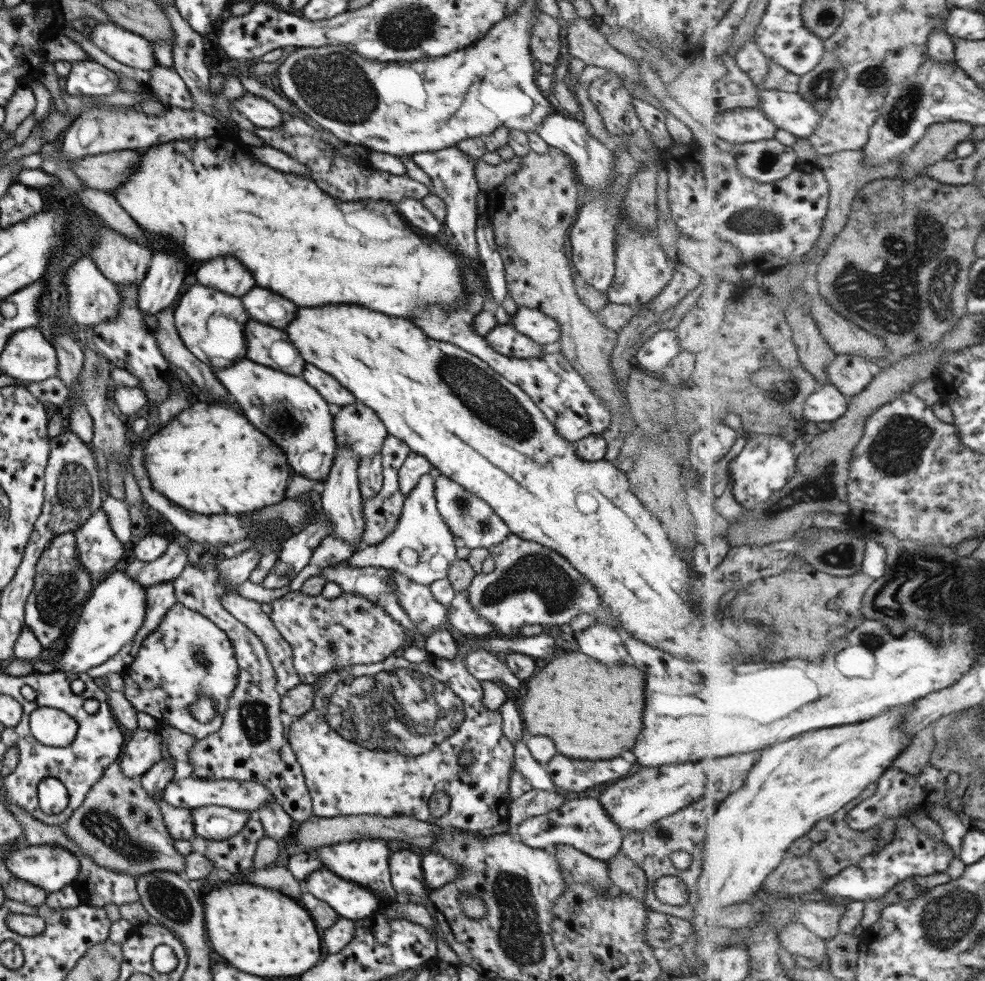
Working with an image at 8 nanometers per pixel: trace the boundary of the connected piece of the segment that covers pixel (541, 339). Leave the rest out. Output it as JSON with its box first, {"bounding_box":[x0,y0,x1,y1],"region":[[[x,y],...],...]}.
{"bounding_box":[509,308,562,348],"region":[[[517,308],[509,325],[513,327],[513,330],[528,336],[535,343],[552,348],[556,346],[559,337],[562,336],[556,320],[531,308]]]}

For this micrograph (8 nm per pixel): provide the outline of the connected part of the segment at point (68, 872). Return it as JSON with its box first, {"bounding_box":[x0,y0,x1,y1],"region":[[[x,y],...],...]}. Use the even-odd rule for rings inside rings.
{"bounding_box":[3,845,79,895],"region":[[[41,845],[12,850],[3,860],[11,876],[41,888],[48,895],[69,885],[77,877],[79,868],[78,861],[63,848]]]}

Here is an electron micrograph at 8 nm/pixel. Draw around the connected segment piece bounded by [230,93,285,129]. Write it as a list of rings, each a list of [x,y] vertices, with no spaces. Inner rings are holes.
[[[245,93],[237,100],[231,100],[230,104],[255,127],[278,128],[285,118],[283,112],[268,102],[267,99],[250,93]]]

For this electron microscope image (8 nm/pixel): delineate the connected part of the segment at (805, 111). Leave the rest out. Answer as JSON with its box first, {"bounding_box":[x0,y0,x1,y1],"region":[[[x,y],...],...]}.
{"bounding_box":[758,88,821,138],"region":[[[760,88],[758,97],[761,111],[775,121],[777,128],[790,132],[796,138],[810,137],[819,128],[821,113],[801,94]]]}

